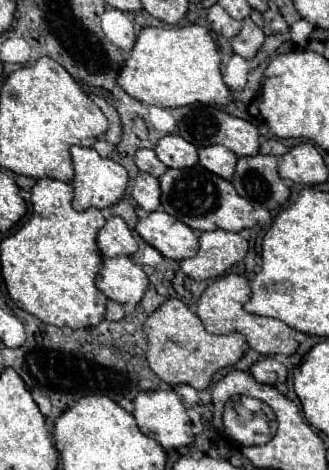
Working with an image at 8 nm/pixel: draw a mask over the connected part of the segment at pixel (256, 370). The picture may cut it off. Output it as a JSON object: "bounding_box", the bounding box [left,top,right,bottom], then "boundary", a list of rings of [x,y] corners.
{"bounding_box":[251,357,287,385],"boundary":[[[265,357],[257,363],[251,365],[251,375],[259,381],[259,383],[267,383],[267,385],[279,385],[285,383],[287,379],[287,369],[283,363],[275,361],[273,357]]]}

